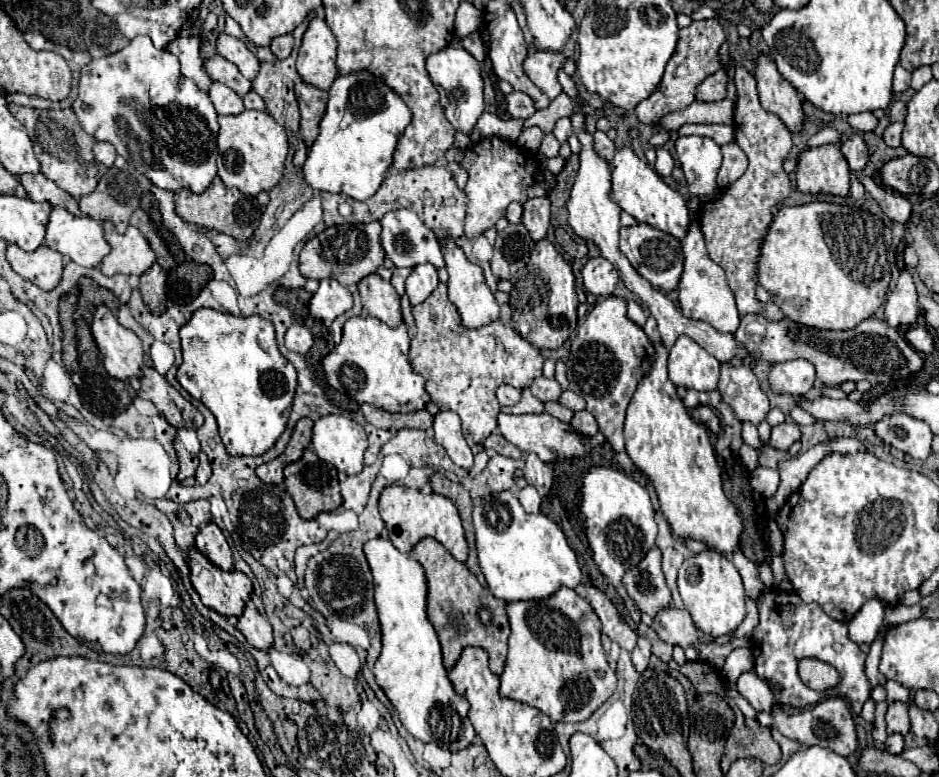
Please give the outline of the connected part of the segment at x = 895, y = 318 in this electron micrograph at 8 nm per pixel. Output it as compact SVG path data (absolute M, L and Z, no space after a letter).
M903 271L885 303L883 321L891 327L907 327L919 319L919 301L909 271Z

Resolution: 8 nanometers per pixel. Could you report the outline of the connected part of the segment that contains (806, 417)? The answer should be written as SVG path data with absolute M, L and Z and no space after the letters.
M795 407L790 416L800 426L810 425L816 421L809 413L799 407Z

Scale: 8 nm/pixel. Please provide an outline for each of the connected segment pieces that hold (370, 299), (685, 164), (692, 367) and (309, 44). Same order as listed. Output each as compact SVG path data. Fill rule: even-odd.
M369 275L361 279L359 293L363 307L371 317L377 317L389 327L397 327L403 323L399 309L399 295L389 281L383 281L379 275Z
M679 137L675 141L677 157L693 197L715 193L717 171L721 167L721 147L709 137Z
M679 335L669 351L669 379L695 391L717 389L721 363L699 347L691 337Z
M315 17L303 35L303 43L297 57L297 71L305 83L329 91L337 77L337 41L327 27L325 19Z

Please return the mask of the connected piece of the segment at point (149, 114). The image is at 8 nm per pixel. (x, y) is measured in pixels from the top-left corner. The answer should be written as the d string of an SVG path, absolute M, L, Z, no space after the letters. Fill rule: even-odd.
M135 37L125 49L109 57L91 59L91 63L81 69L73 111L87 135L91 135L95 141L111 143L117 155L125 157L139 173L147 175L161 189L173 193L181 189L203 193L217 175L217 111L209 95L197 89L193 79L181 75L177 57L173 57L169 51L157 49L149 37Z

